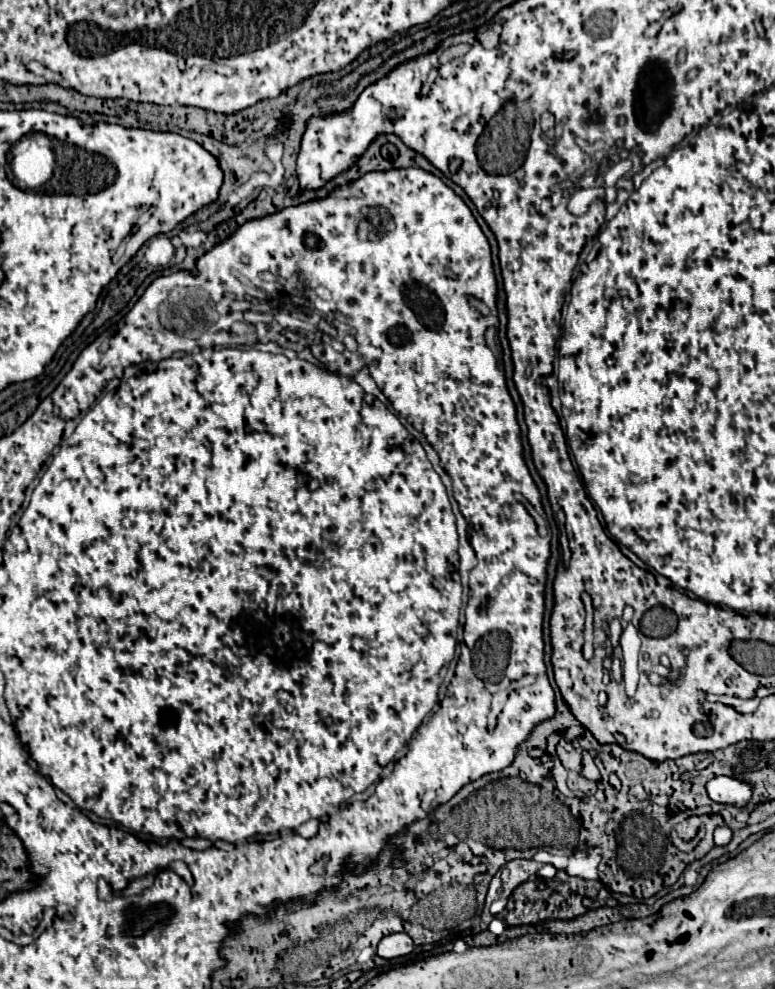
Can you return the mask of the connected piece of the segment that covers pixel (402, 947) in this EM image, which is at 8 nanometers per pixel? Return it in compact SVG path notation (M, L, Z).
M390 934L390 936L380 940L378 956L390 960L390 958L398 958L398 956L410 954L412 948L414 948L414 944L412 944L412 938L408 934Z

